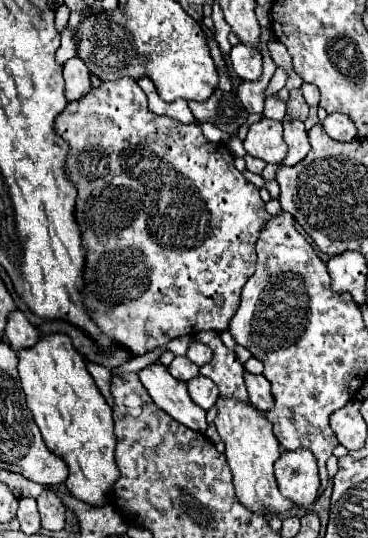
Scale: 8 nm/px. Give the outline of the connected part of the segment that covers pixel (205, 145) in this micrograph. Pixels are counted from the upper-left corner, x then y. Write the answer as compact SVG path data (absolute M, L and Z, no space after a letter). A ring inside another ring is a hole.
M122 77L118 81L106 81L100 87L92 89L82 101L68 103L66 109L60 113L60 117L54 121L54 131L70 145L68 175L78 189L76 221L82 229L82 243L88 251L86 269L84 269L84 281L86 281L84 303L90 309L90 315L100 327L100 331L116 339L120 345L128 347L134 355L144 355L148 351L164 347L168 341L182 335L194 337L200 331L216 331L216 333L226 331L230 319L234 317L240 305L240 291L246 283L246 277L254 273L254 265L256 265L254 245L260 237L260 231L270 221L270 215L266 213L266 205L258 195L258 187L248 183L242 177L242 173L234 167L234 155L226 149L226 145L208 141L198 123L180 123L172 117L150 113L150 109L146 107L144 91L130 77Z

